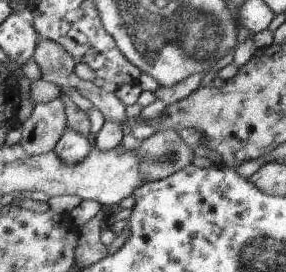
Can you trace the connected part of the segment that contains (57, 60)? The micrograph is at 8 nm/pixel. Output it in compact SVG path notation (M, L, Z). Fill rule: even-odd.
M39 38L33 57L46 81L66 89L77 85L79 78L74 69L77 63L60 44Z

